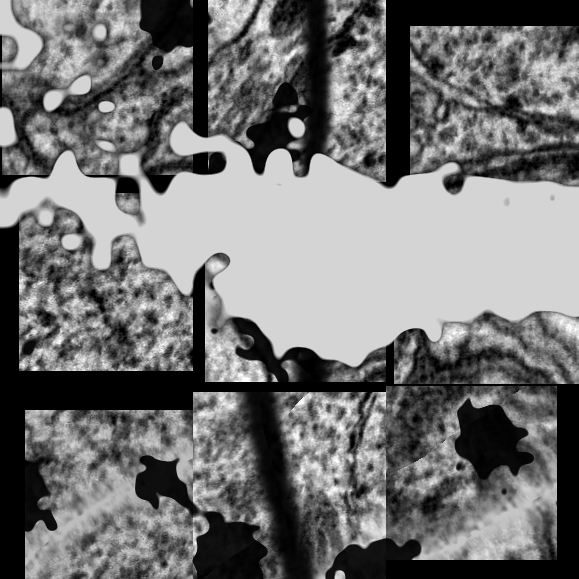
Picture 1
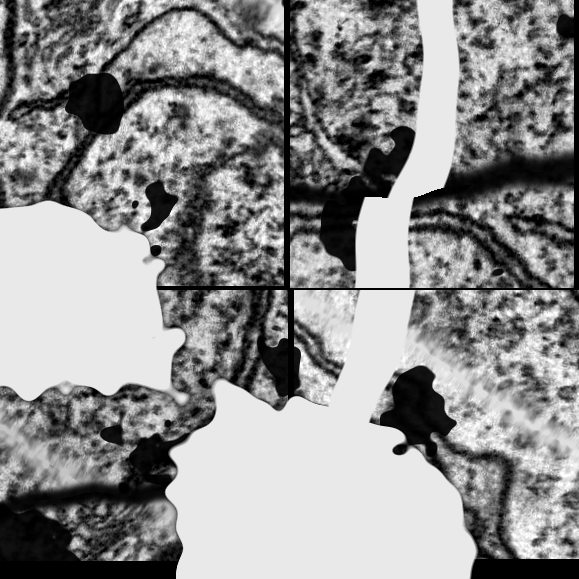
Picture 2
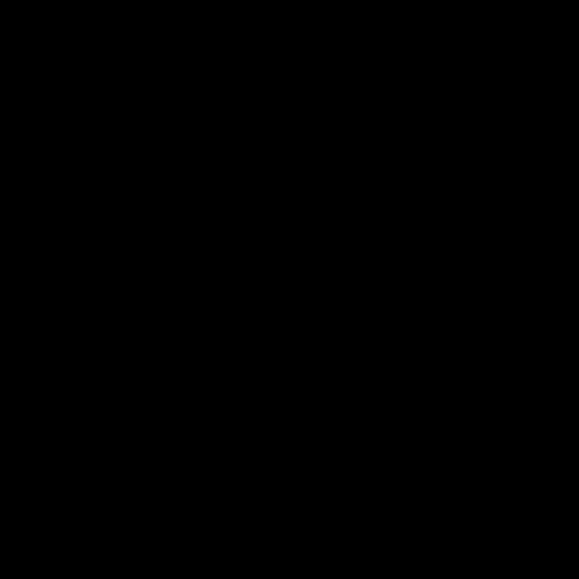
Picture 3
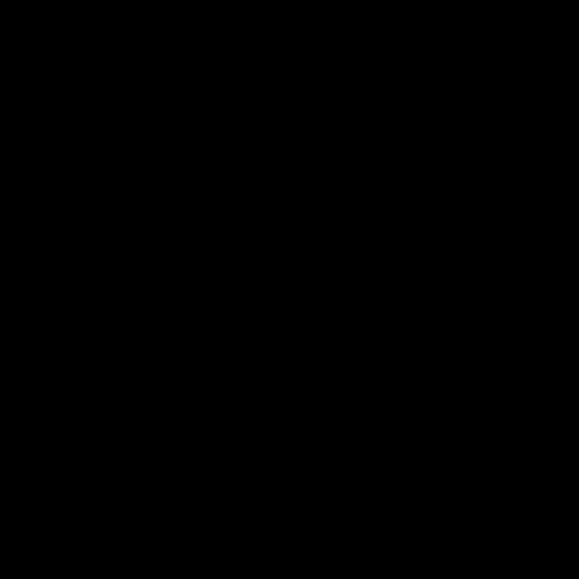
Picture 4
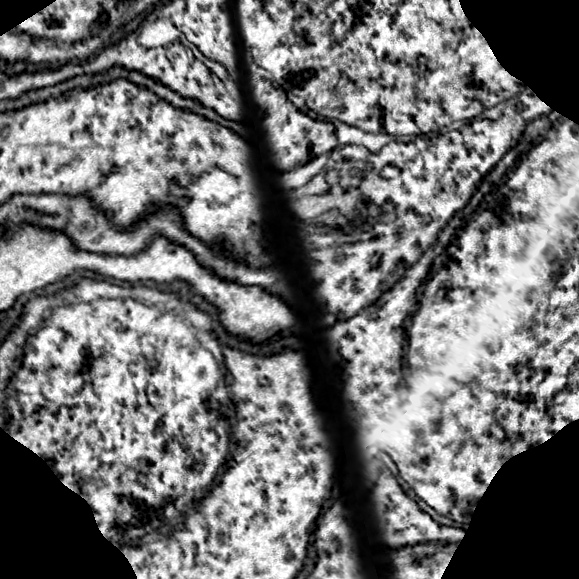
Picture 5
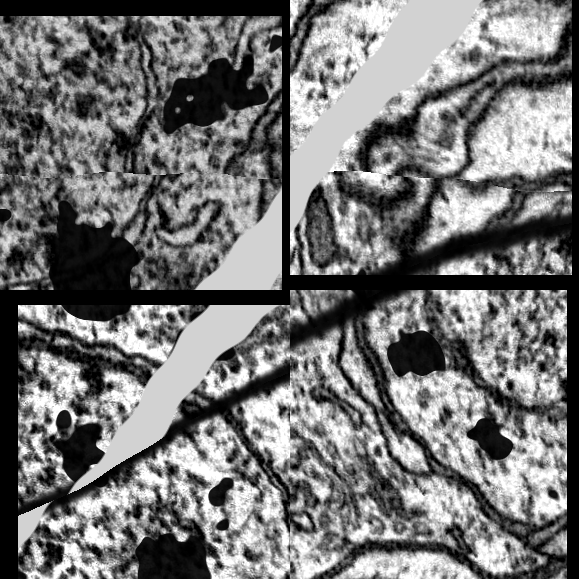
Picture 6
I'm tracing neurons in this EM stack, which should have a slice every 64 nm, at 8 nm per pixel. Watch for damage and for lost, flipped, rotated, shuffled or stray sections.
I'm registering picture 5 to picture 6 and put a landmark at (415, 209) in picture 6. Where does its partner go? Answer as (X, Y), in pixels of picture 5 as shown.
(207, 235)

